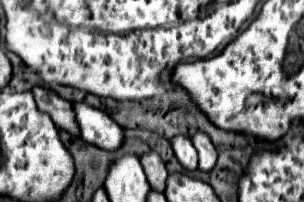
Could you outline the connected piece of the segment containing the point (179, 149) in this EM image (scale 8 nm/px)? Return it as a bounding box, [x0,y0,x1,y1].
[172,136,198,170]

